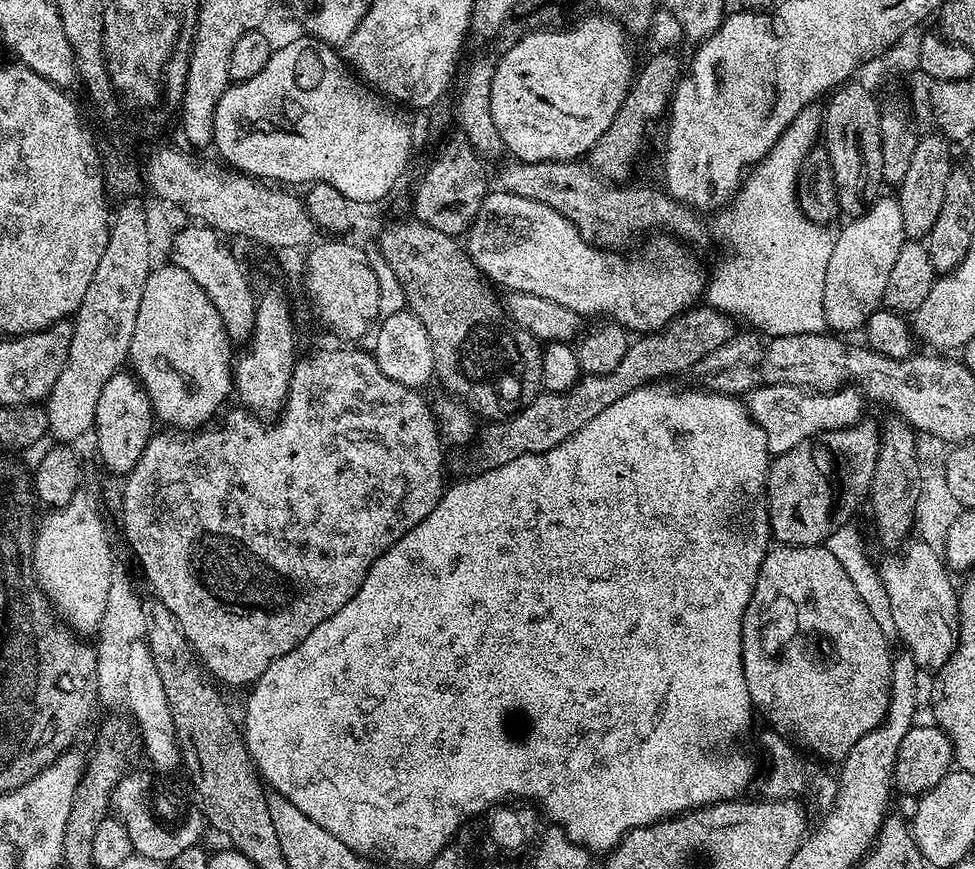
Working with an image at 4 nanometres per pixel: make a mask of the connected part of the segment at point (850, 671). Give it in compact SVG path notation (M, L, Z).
M814 544L769 547L766 558L758 570L758 582L754 582L754 594L750 594L750 602L742 618L742 662L752 707L759 715L760 712L764 715L764 720L768 723L767 727L771 731L779 732L793 745L799 746L813 757L821 756L824 760L843 761L845 752L849 752L854 742L870 734L870 730L874 730L886 718L886 710L890 706L890 670L894 655L893 649L888 648L891 647L886 634L882 634L878 622L874 622L866 602L862 602L858 589L854 587L854 582L850 582L850 574L842 570L842 562L838 562L838 558L830 554L828 547Z

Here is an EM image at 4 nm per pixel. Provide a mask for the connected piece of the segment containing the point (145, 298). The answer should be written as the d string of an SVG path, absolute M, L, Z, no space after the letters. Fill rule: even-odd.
M165 262L161 266L151 269L146 282L142 286L142 302L138 302L138 314L134 322L134 338L130 342L127 363L130 365L131 371L134 373L136 379L140 381L142 387L148 391L155 419L159 423L160 420L164 423L161 425L175 426L180 430L196 430L201 426L207 425L225 407L225 405L223 406L224 399L228 395L231 397L234 392L234 352L232 356L232 348L234 348L234 342L226 334L224 323L218 314L218 310L214 310L214 302L210 302L206 290L202 290L202 286L198 286L198 282L194 282L194 278L190 278L190 274L186 274L186 270L182 270L171 262ZM180 372L188 372L188 384L184 381L184 376Z

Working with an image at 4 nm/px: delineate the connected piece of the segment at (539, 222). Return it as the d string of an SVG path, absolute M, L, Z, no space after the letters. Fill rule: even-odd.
M492 190L466 233L466 251L482 276L508 292L538 294L538 298L550 298L550 302L574 310L581 318L607 318L629 333L647 334L689 311L705 295L706 276L704 280L691 247L677 237L652 234L645 240L637 252L623 256L616 252L620 250L605 250L585 240L558 210L518 198L518 194Z

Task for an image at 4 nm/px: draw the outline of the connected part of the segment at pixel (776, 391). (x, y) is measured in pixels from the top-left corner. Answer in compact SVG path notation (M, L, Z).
M761 383L747 393L748 412L762 426L766 434L768 451L773 457L778 457L786 450L798 446L811 436L822 434L826 430L849 428L860 423L866 397L859 387L845 386L835 390L809 390L795 388L793 384Z

